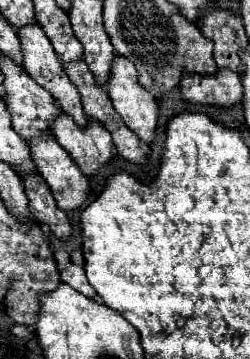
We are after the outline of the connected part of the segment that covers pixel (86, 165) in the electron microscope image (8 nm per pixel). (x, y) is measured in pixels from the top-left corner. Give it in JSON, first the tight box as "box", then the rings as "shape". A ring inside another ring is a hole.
{"box":[51,111,111,175],"shape":[[[61,111],[51,123],[51,133],[85,175],[95,175],[111,159],[111,137],[97,119],[89,117],[87,127],[79,127],[71,115]]]}

